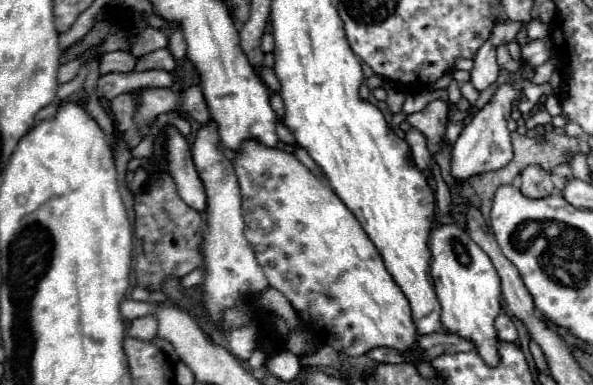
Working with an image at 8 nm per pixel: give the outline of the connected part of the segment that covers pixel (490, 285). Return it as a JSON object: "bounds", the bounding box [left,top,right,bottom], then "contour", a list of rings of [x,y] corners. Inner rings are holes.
{"bounds":[428,225,500,365],"contour":[[[440,225],[436,229],[430,231],[428,237],[428,247],[432,253],[432,261],[430,261],[430,271],[434,277],[434,285],[436,285],[436,295],[438,301],[442,305],[442,325],[444,329],[452,331],[452,333],[460,333],[460,337],[468,337],[470,341],[474,341],[478,353],[482,355],[482,359],[488,365],[498,365],[498,349],[496,349],[496,329],[494,329],[494,319],[500,313],[500,279],[496,277],[496,269],[492,265],[492,261],[488,261],[488,255],[468,237],[466,229],[462,229],[460,225]],[[462,257],[468,257],[466,263],[462,263]]]}

